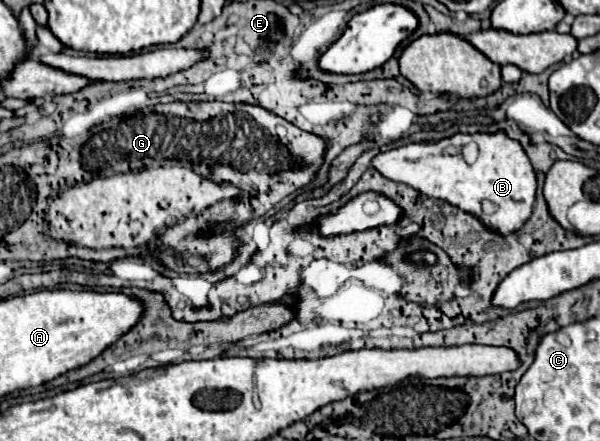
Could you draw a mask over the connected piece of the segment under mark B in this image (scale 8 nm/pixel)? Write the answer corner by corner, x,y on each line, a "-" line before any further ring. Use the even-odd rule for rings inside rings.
503,130
491,134
453,134
439,142
411,142
387,152
379,152
371,160
371,166
389,180
403,182
421,194
445,200
479,216
485,226
501,234
519,230
519,226
523,226
523,222
531,216
535,202
537,180
531,162
521,144
509,138
-
469,142
477,142
479,146
479,156
473,164
467,164
461,154
451,154
451,148
461,148

